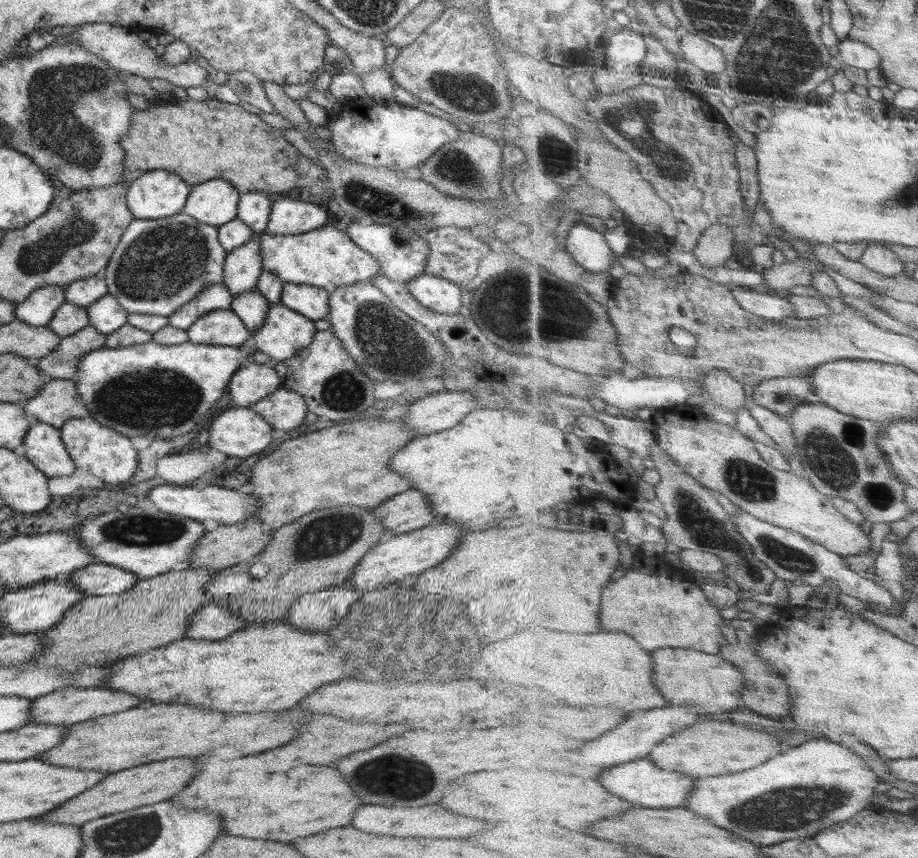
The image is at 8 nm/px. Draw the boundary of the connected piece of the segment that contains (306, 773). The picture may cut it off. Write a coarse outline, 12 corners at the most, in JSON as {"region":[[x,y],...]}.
{"region":[[204,754],[172,796],[224,834],[292,842],[364,802],[330,766],[260,772]]}

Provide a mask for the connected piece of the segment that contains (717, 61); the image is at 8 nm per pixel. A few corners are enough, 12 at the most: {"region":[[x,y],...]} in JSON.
{"region":[[687,31],[684,57],[707,73],[725,73],[718,46]]}

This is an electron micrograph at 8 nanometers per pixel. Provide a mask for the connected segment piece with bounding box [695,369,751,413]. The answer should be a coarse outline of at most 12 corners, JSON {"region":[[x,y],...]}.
{"region":[[726,369],[705,378],[706,396],[695,404],[715,402],[736,413],[751,406],[744,384]]}

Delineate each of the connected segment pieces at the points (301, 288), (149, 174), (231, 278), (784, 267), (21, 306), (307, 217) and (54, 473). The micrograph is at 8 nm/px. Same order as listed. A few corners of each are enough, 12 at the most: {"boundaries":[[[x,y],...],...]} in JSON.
{"boundaries":[[[283,283],[281,304],[310,320],[329,318],[330,290]],[[156,169],[127,186],[136,219],[183,212],[191,185]],[[260,235],[227,252],[222,284],[234,296],[257,286]],[[787,261],[762,270],[769,291],[810,286],[814,262]],[[60,286],[36,288],[16,304],[28,326],[47,326],[66,302]],[[271,203],[266,233],[295,235],[326,226],[331,212],[316,203]],[[33,420],[25,458],[46,477],[71,476],[72,458],[51,424]]]}

